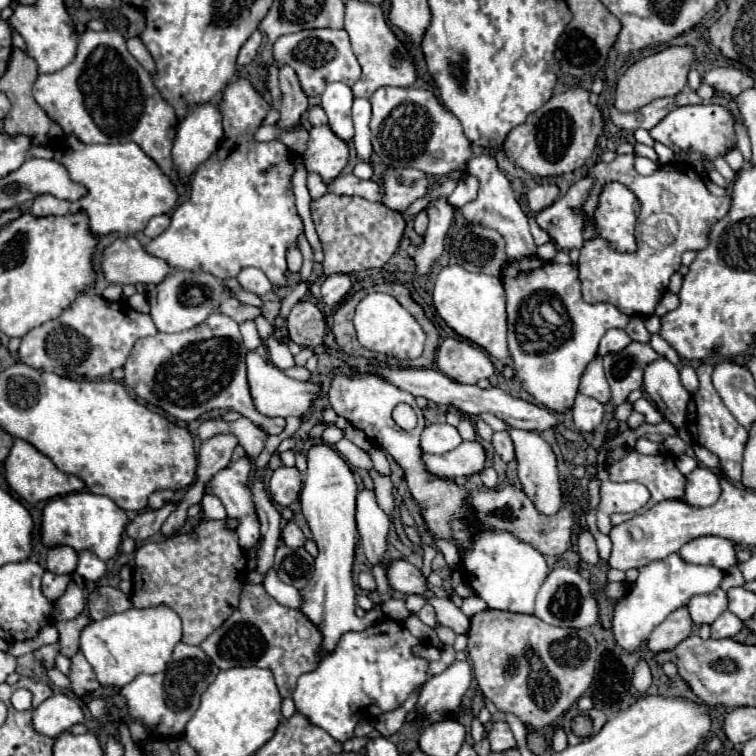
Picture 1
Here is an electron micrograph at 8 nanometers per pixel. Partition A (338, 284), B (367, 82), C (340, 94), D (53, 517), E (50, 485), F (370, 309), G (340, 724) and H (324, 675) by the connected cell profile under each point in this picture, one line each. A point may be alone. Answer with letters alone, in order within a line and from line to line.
A
B
C
D
E
F
G H

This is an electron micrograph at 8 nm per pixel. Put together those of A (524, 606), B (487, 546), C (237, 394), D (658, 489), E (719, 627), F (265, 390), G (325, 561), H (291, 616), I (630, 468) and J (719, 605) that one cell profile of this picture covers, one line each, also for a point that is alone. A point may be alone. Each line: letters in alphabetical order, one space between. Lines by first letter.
A B
C
D I
E
F
G
H
J

